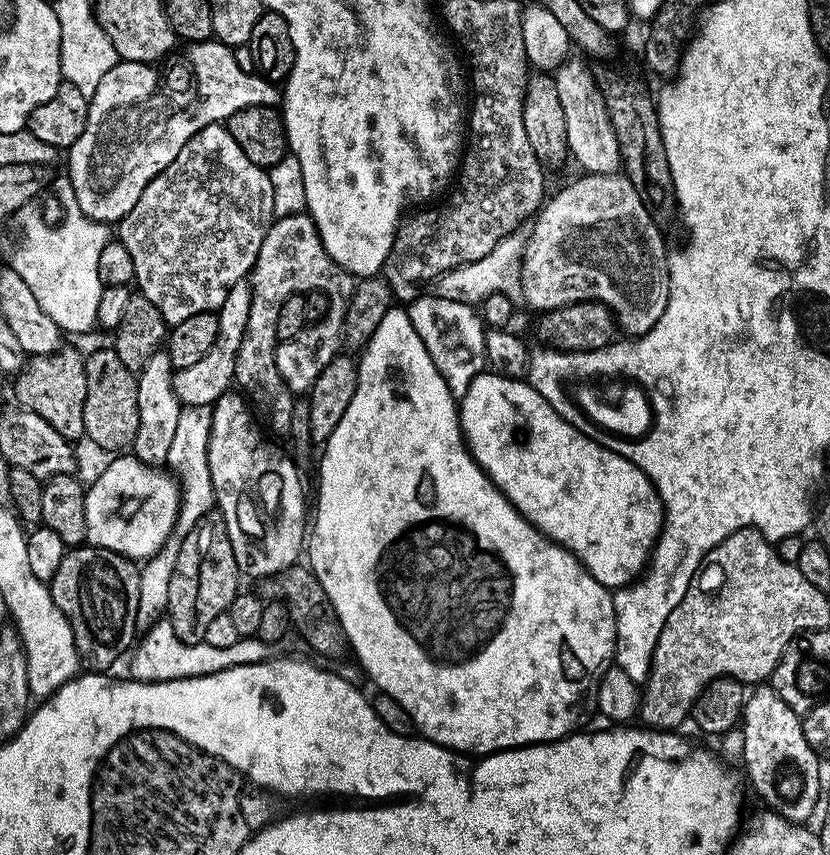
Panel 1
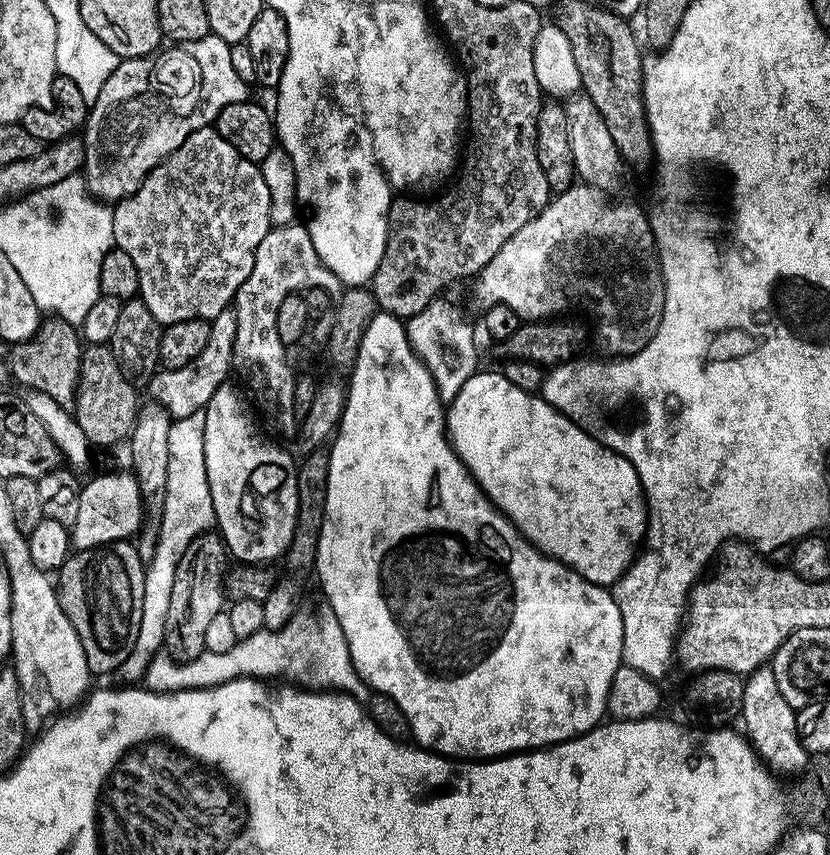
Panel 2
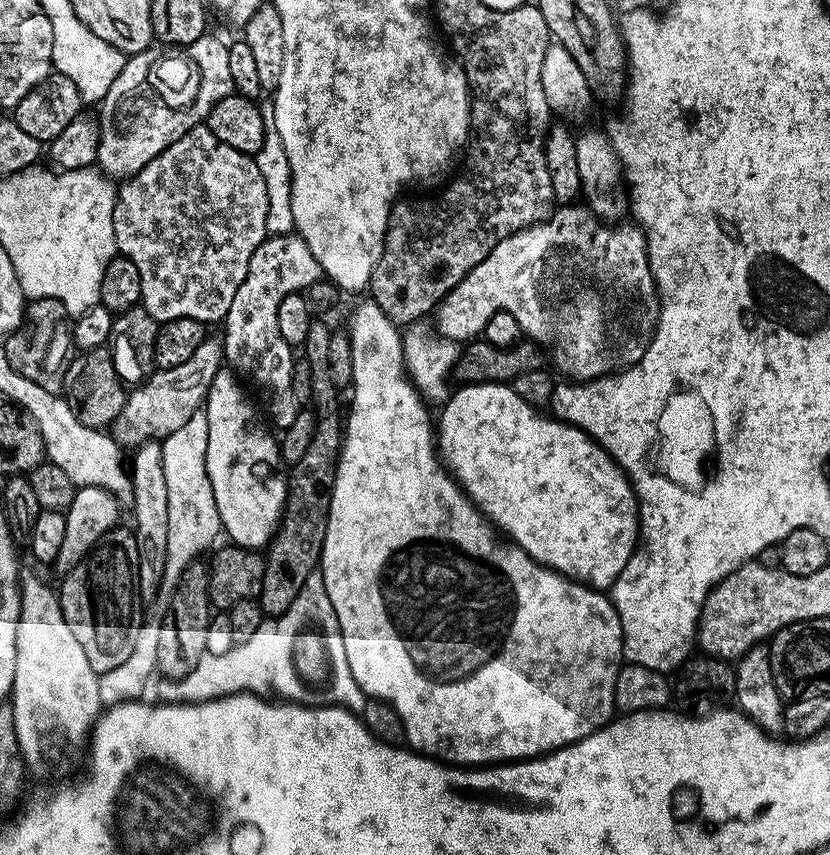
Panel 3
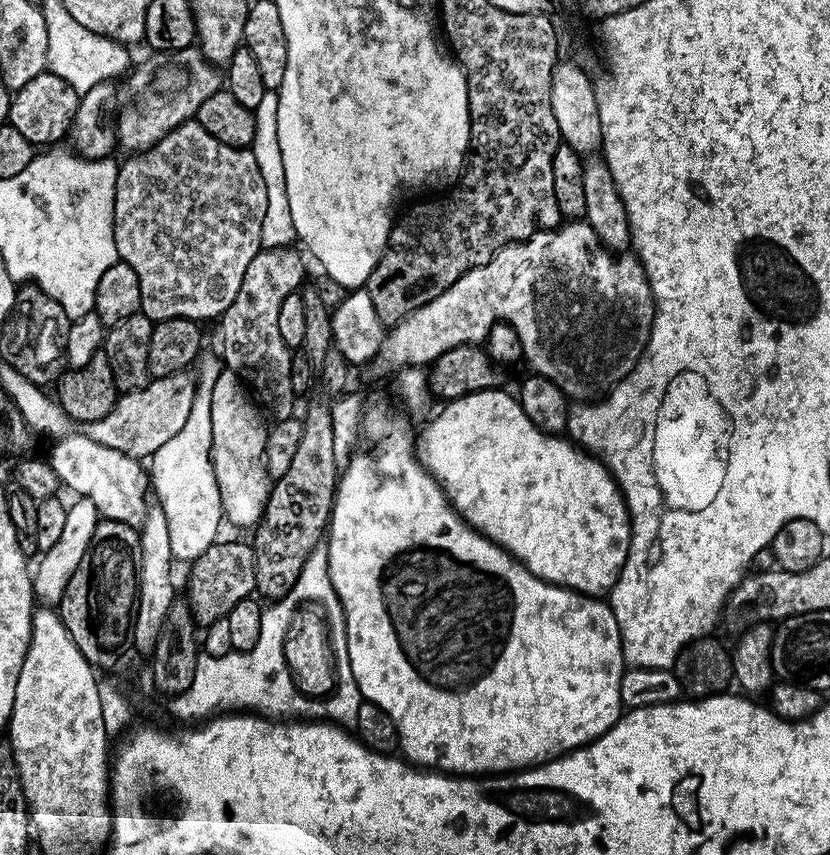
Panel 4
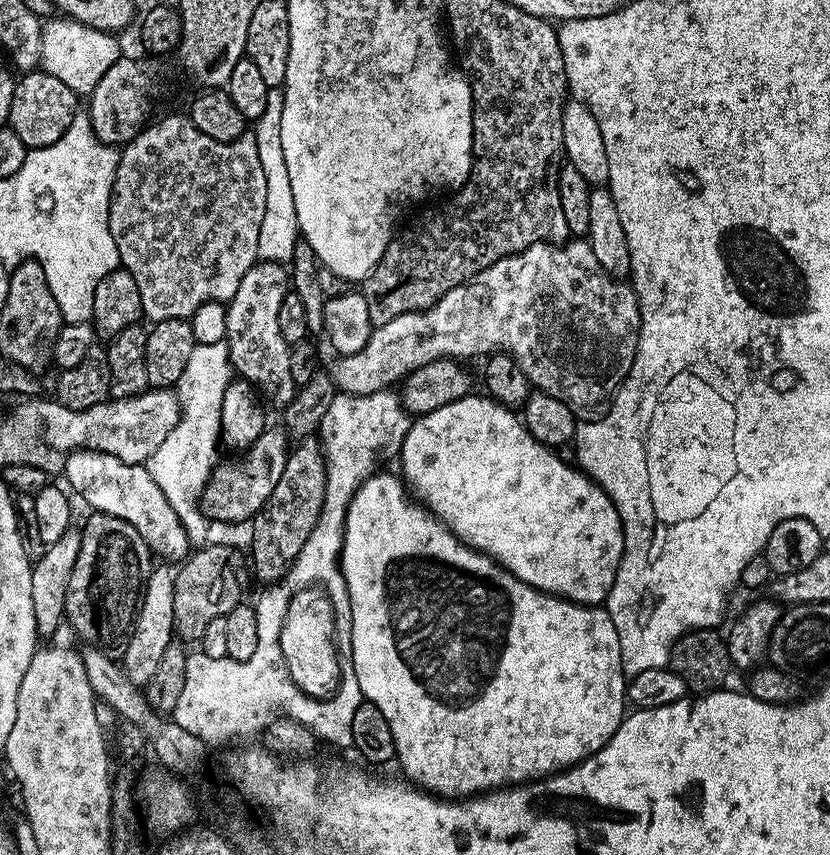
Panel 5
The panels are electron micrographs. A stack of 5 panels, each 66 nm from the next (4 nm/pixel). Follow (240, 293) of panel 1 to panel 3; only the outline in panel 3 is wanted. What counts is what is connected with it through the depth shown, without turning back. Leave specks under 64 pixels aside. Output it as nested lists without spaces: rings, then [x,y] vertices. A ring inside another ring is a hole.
[[[205,338],[202,346],[198,346],[198,350],[194,350],[194,358],[190,358],[187,362],[182,362],[182,366],[170,366],[169,368],[153,371],[152,375],[143,384],[133,387],[127,393],[122,414],[118,414],[116,421],[111,424],[110,432],[116,443],[121,446],[127,446],[127,444],[139,446],[145,444],[147,440],[166,437],[171,432],[178,430],[179,427],[184,426],[196,412],[203,409],[204,402],[208,398],[210,382],[214,382],[214,374],[218,374],[221,366],[221,341],[219,339]]]

